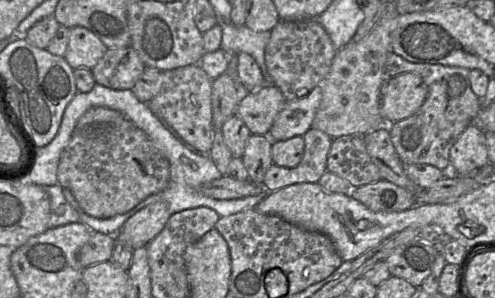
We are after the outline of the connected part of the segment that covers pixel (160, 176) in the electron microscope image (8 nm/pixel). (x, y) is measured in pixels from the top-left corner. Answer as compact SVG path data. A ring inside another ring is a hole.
M125 118L114 123L92 125L83 129L75 128L60 156L57 180L63 189L68 189L72 193L87 215L107 219L125 214L148 196L163 191L170 180L170 163L147 134Z

